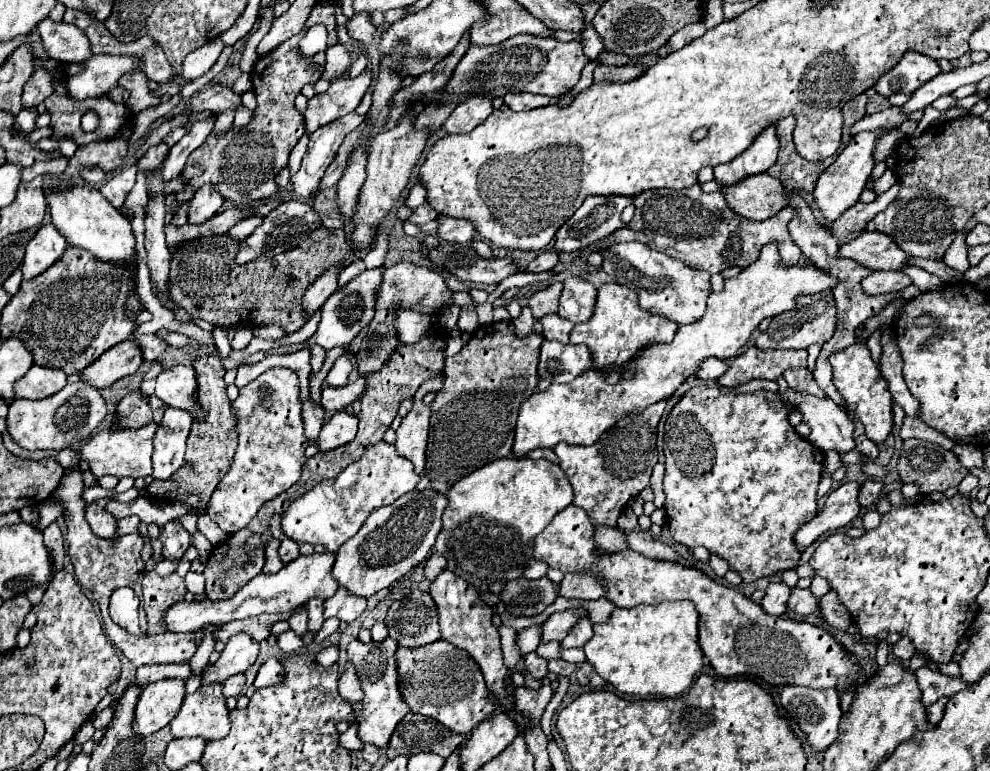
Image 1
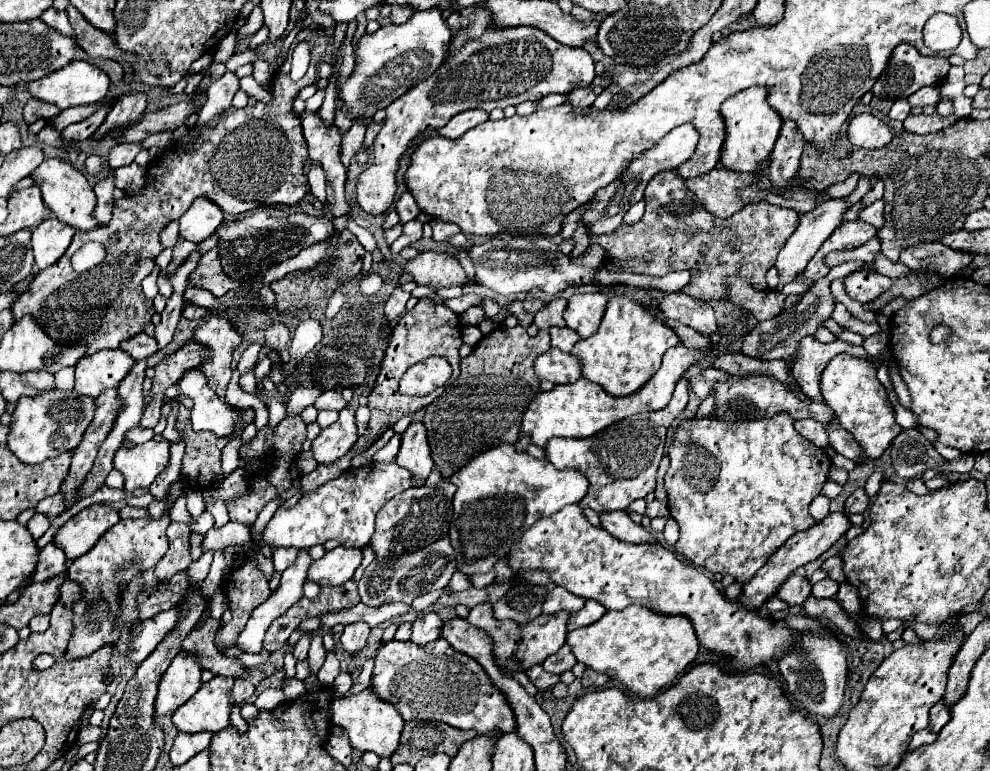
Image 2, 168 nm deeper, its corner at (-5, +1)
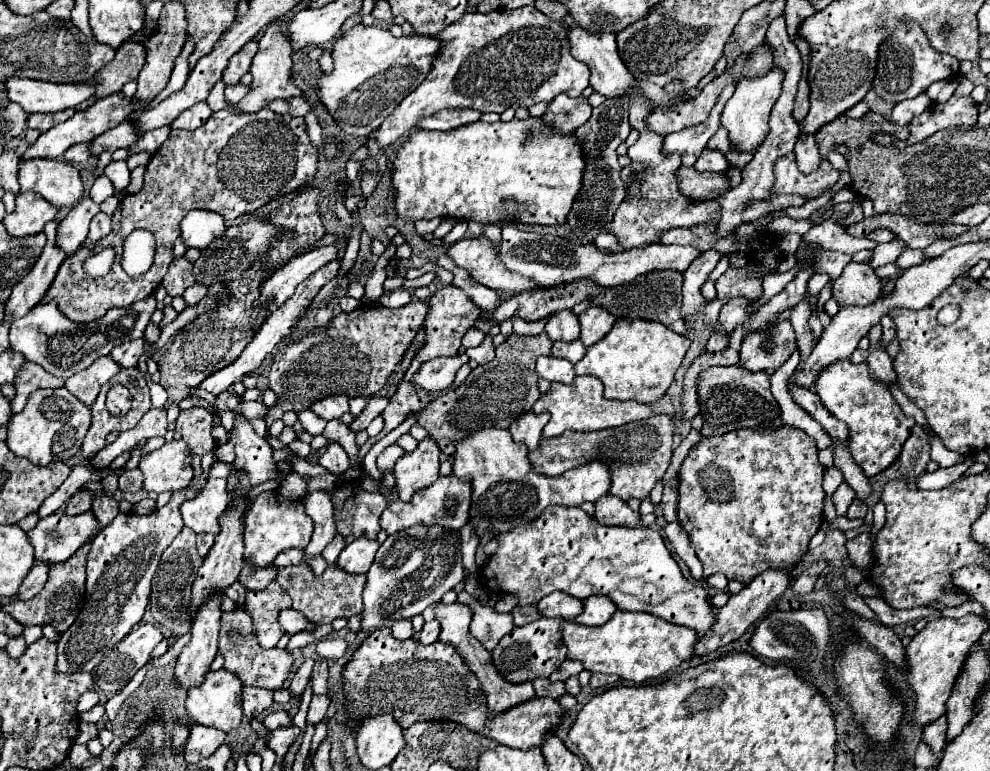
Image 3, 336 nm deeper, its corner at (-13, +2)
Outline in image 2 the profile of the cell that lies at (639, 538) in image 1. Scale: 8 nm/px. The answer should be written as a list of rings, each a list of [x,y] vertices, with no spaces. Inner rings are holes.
[[[612,511],[600,515],[602,527],[616,539],[626,541],[626,543],[656,543],[654,535],[648,533],[642,525],[632,523],[626,511]]]

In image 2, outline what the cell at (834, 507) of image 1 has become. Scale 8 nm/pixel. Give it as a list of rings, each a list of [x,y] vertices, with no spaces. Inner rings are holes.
[[[834,511],[834,513],[830,513],[828,517],[824,517],[822,521],[814,523],[808,531],[800,531],[800,533],[792,535],[792,539],[788,539],[788,541],[780,547],[780,551],[776,551],[776,553],[768,559],[768,563],[756,573],[756,577],[752,577],[752,579],[744,585],[744,591],[742,591],[742,595],[740,595],[740,601],[742,601],[748,609],[758,609],[768,597],[772,597],[772,595],[778,591],[780,583],[784,583],[784,579],[788,579],[788,575],[792,575],[794,569],[798,569],[798,567],[814,561],[816,557],[820,557],[820,555],[822,555],[830,545],[834,545],[850,527],[852,527],[852,523],[850,523],[848,515],[844,515],[842,511]]]

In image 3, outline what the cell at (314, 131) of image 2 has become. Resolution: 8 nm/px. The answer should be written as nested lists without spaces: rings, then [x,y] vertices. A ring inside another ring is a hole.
[[[330,262],[330,266],[324,266],[324,270],[318,270],[316,274],[312,274],[312,278],[304,280],[304,282],[296,288],[296,292],[294,292],[294,294],[292,294],[292,296],[290,296],[290,298],[288,298],[280,308],[276,308],[276,310],[274,310],[274,312],[264,320],[262,328],[254,334],[252,342],[246,346],[246,350],[240,354],[240,358],[236,358],[230,366],[226,366],[226,368],[222,368],[222,370],[218,370],[218,372],[210,374],[210,376],[200,384],[200,388],[218,396],[218,394],[226,392],[234,382],[242,380],[246,374],[252,374],[254,370],[258,370],[258,368],[260,368],[260,364],[264,362],[264,358],[266,358],[266,356],[276,348],[276,344],[278,344],[278,342],[282,342],[284,338],[288,338],[288,336],[292,334],[292,330],[294,330],[296,322],[298,322],[298,320],[300,320],[300,316],[306,312],[306,308],[310,306],[310,302],[314,300],[314,296],[320,292],[320,288],[322,288],[326,282],[330,282],[332,278],[336,278],[338,270],[340,270],[340,262]]]

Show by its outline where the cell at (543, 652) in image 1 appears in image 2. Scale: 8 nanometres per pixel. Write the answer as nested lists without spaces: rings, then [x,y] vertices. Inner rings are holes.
[[[566,643],[566,645],[562,645],[556,653],[552,653],[552,655],[550,655],[542,665],[544,665],[546,671],[550,671],[550,673],[558,673],[558,675],[560,675],[562,671],[572,669],[574,663],[576,663],[576,657],[572,655],[570,645]]]

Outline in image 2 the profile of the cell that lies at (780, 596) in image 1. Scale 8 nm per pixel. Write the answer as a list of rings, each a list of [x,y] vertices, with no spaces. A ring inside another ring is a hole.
[[[790,575],[778,589],[778,599],[782,599],[784,603],[788,603],[790,607],[794,605],[802,605],[808,595],[812,591],[812,585],[808,583],[806,577],[800,575]]]

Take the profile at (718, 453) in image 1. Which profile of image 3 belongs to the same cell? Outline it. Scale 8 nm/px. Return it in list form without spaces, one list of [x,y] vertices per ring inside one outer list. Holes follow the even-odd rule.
[[[798,428],[734,430],[724,436],[702,438],[680,470],[678,520],[704,566],[704,578],[724,574],[728,580],[750,584],[764,570],[788,570],[802,562],[810,538],[824,522],[824,468],[818,462],[816,442]]]

